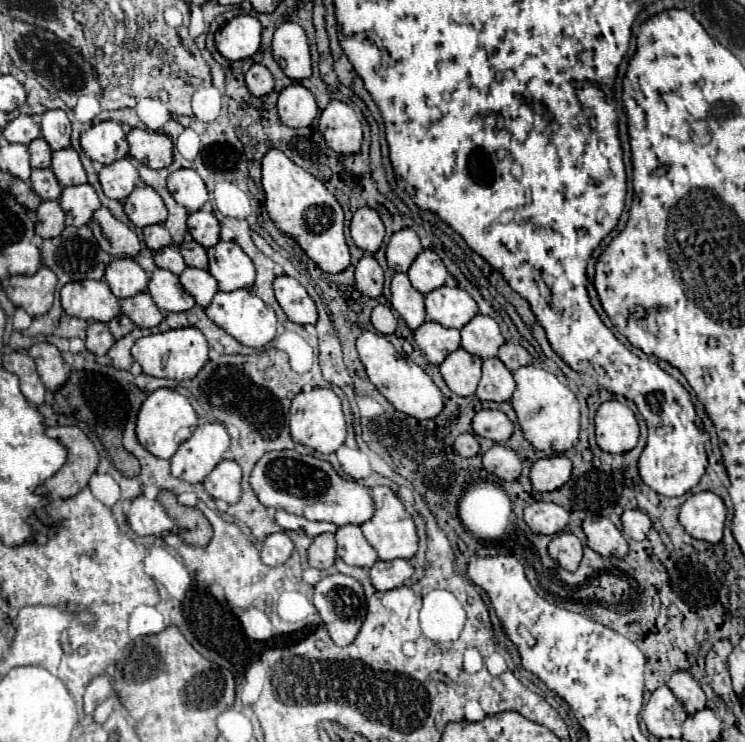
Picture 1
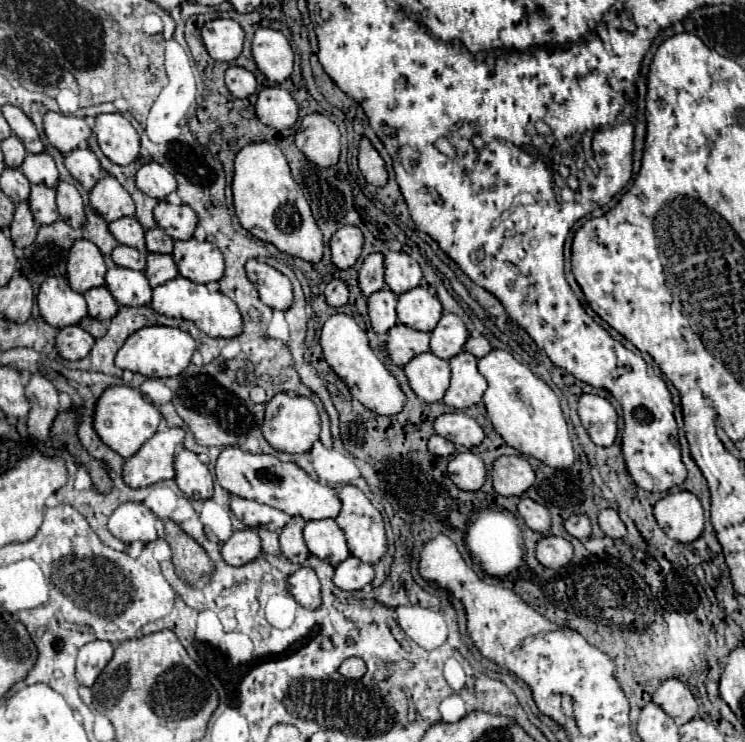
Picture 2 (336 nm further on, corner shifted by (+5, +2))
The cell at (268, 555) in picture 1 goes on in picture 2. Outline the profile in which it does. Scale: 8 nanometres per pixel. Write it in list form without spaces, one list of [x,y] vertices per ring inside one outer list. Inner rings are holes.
[[[251,528],[237,530],[231,538],[221,546],[221,556],[229,566],[243,566],[255,560],[261,554],[259,534]]]

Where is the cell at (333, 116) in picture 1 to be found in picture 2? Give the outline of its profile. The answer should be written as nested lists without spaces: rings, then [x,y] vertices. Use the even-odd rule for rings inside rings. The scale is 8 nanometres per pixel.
[[[309,114],[301,120],[295,134],[295,146],[321,168],[335,166],[339,160],[339,128],[329,116]]]

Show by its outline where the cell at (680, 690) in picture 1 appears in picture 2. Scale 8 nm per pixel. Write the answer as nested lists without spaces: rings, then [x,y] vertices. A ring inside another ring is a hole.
[[[665,680],[659,690],[653,694],[653,702],[675,720],[677,726],[683,726],[687,720],[697,716],[697,700],[691,690],[679,680]]]

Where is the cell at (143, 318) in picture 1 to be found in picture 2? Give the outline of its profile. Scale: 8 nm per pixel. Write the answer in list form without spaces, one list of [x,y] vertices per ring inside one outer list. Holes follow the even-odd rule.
[[[99,286],[99,288],[91,288],[83,294],[85,302],[87,302],[87,312],[91,318],[95,320],[111,320],[117,310],[119,310],[119,304],[115,302],[115,298],[109,294],[109,290],[105,286]]]

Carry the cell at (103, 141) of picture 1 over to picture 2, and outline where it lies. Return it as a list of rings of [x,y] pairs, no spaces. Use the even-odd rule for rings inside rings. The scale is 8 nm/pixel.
[[[47,112],[43,116],[43,130],[47,140],[63,154],[75,150],[91,136],[91,126],[85,118],[77,118],[71,114],[65,116],[59,112]]]

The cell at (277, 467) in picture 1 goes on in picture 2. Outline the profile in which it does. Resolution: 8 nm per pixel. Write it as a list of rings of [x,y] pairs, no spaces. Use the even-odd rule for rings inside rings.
[[[223,448],[215,462],[215,476],[217,476],[217,482],[229,494],[273,506],[289,516],[319,520],[319,518],[335,518],[341,510],[341,500],[337,498],[335,488],[313,480],[297,464],[281,462],[275,456],[251,454],[239,448]]]

